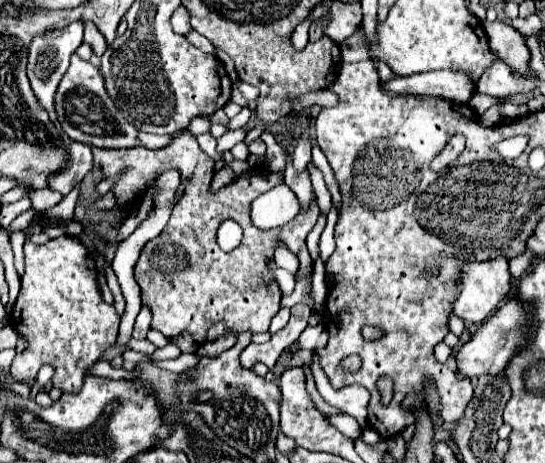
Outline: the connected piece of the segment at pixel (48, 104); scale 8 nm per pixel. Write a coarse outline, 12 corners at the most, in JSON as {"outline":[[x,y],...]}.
{"outline":[[82,21],[36,35],[30,85],[56,127],[54,93],[82,45]]}

